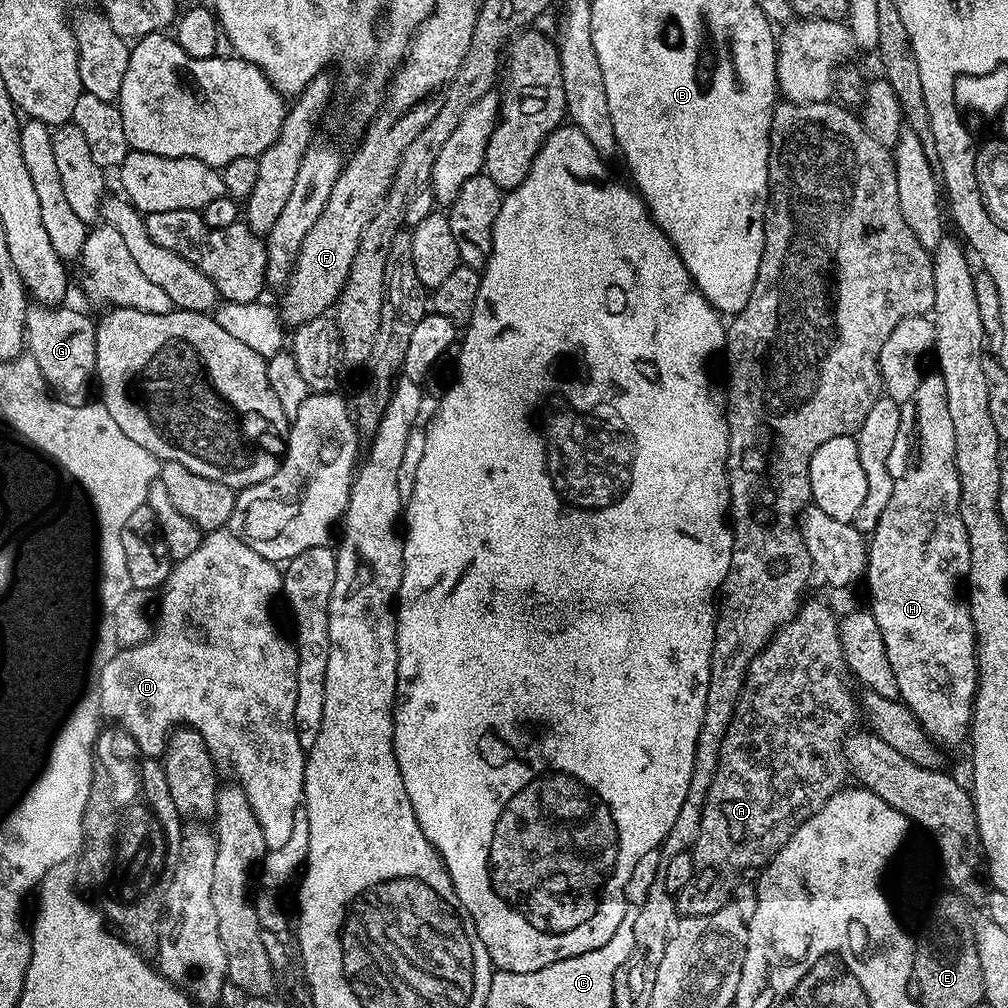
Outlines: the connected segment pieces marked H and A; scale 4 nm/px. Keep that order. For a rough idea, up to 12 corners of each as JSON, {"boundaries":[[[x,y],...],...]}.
{"boundaries":[[[939,371],[900,405],[908,469],[867,541],[899,699],[970,736],[954,421]],[[805,603],[750,662],[681,917],[845,787],[858,700]]]}

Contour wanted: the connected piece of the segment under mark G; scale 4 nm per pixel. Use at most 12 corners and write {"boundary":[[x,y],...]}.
{"boundary":[[33,303],[26,352],[70,406],[89,403],[93,317]]}

